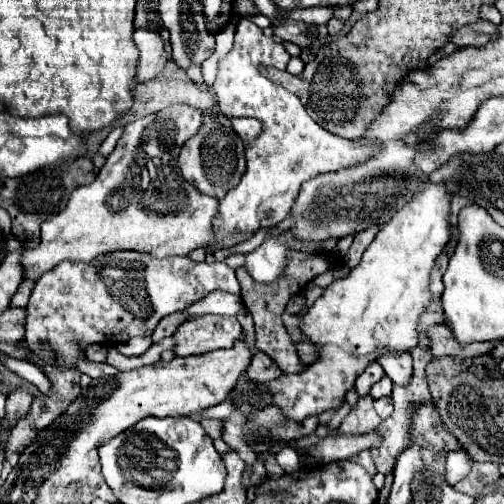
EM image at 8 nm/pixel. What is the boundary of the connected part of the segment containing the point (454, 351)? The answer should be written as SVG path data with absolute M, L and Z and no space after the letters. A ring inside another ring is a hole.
M437 323L427 331L429 343L431 343L431 355L433 359L437 357L457 357L457 359L467 359L467 357L477 357L477 355L485 355L491 349L495 349L495 345L499 341L491 341L491 343L469 343L469 345L461 345L453 339L451 329L445 323Z

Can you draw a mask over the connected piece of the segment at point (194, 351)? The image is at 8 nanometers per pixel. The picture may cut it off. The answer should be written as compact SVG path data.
M203 315L181 323L175 331L175 355L201 355L215 349L233 347L243 337L237 317Z

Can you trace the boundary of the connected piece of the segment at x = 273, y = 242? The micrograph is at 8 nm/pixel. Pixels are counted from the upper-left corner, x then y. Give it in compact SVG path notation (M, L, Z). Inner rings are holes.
M291 229L271 235L255 251L245 253L243 269L253 277L253 281L261 285L269 285L277 281L285 271L291 241L295 241L295 235Z

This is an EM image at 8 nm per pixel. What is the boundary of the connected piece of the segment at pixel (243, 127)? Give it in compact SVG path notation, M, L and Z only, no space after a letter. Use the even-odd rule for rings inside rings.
M231 119L235 133L243 141L253 141L261 135L261 123L257 119Z

